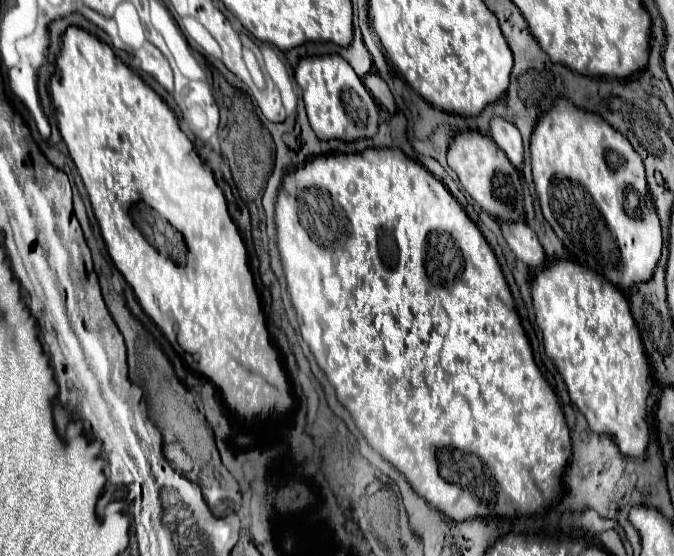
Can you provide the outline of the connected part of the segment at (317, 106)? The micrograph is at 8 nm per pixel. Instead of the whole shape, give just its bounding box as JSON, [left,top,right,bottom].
[294,56,378,142]

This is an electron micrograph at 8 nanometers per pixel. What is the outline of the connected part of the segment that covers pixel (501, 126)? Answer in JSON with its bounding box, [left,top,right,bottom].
[490,116,522,168]

